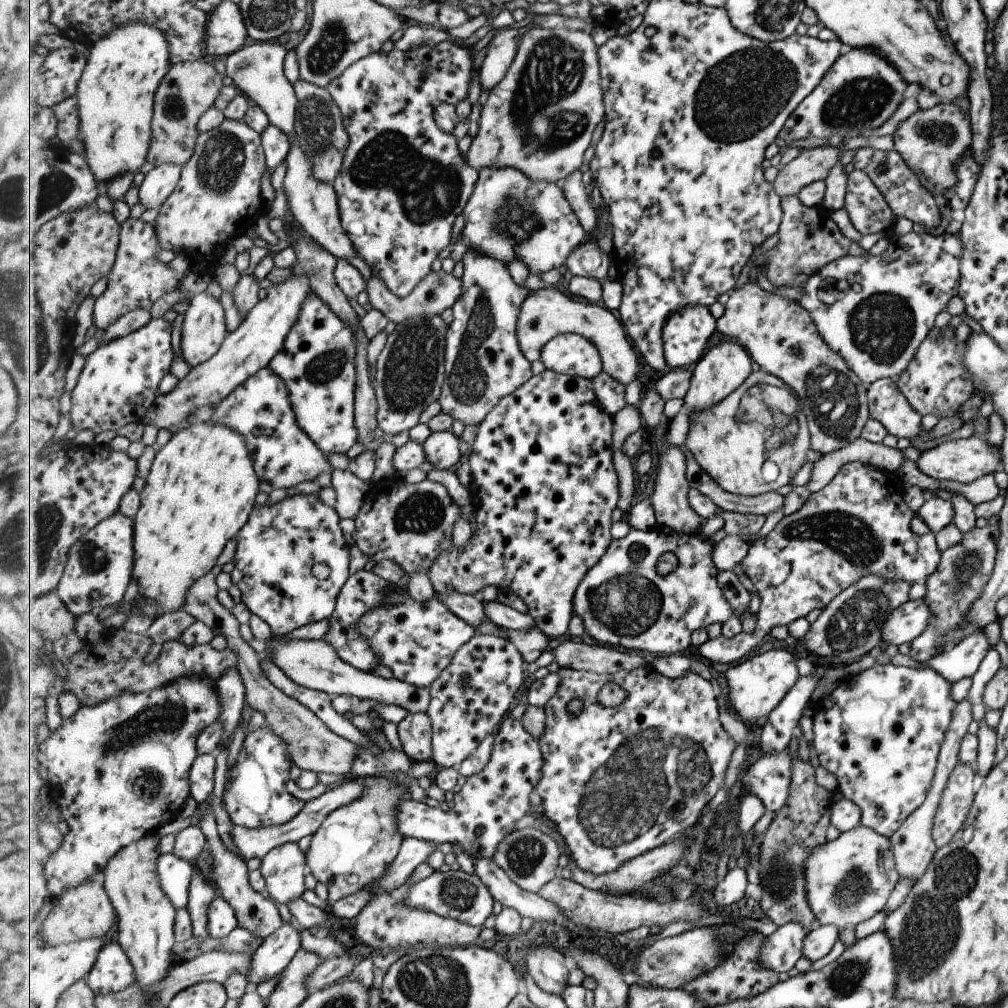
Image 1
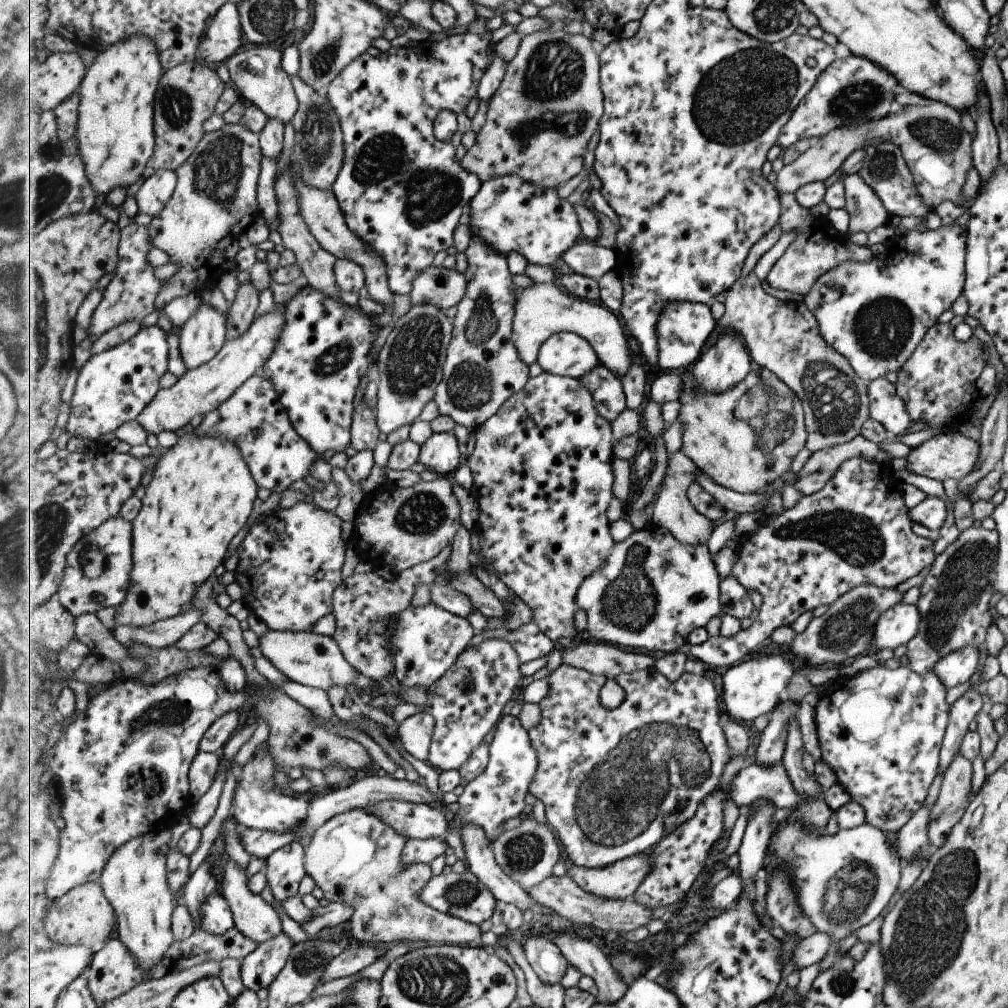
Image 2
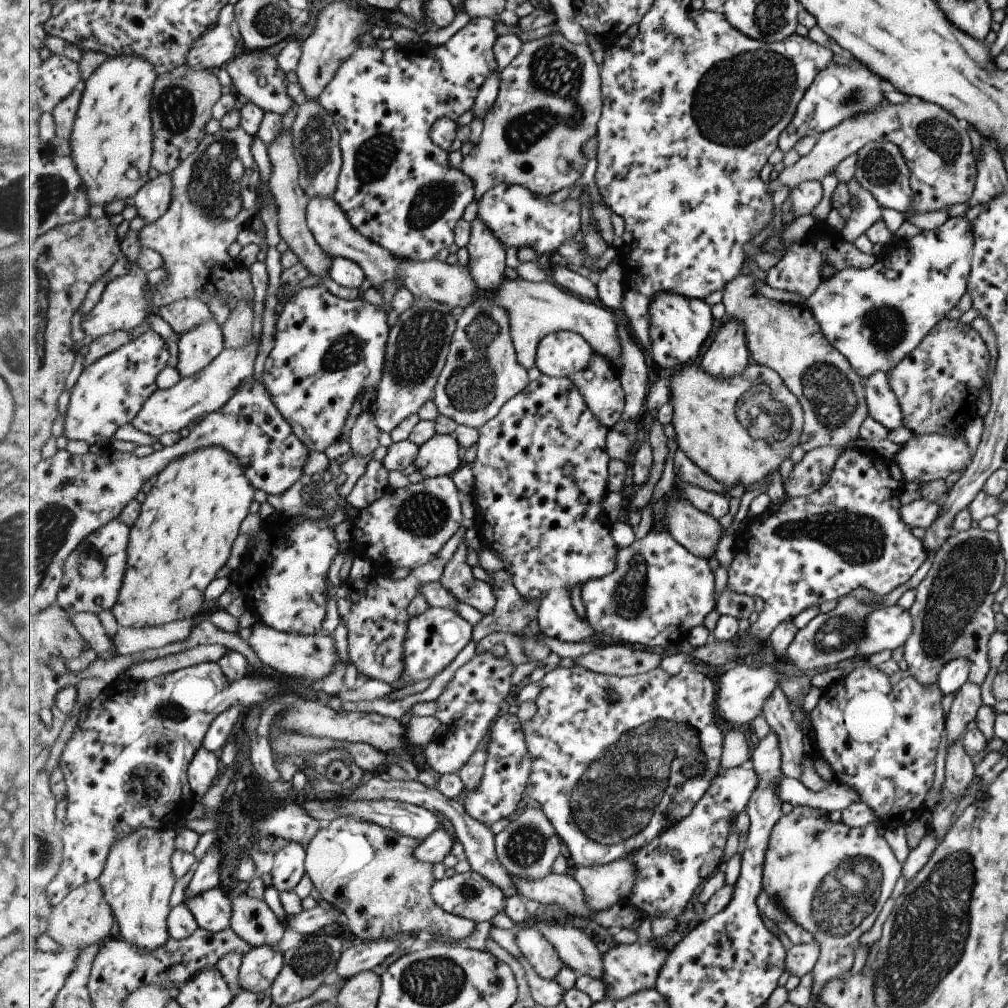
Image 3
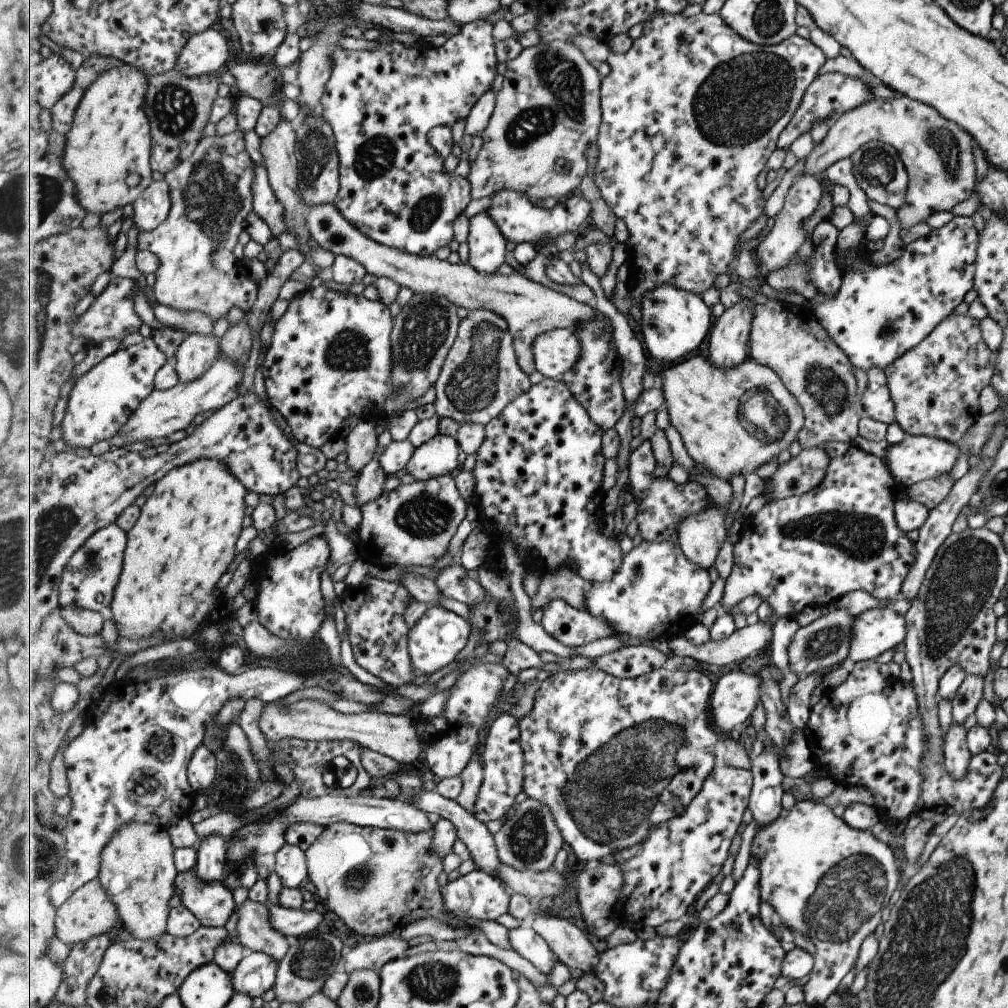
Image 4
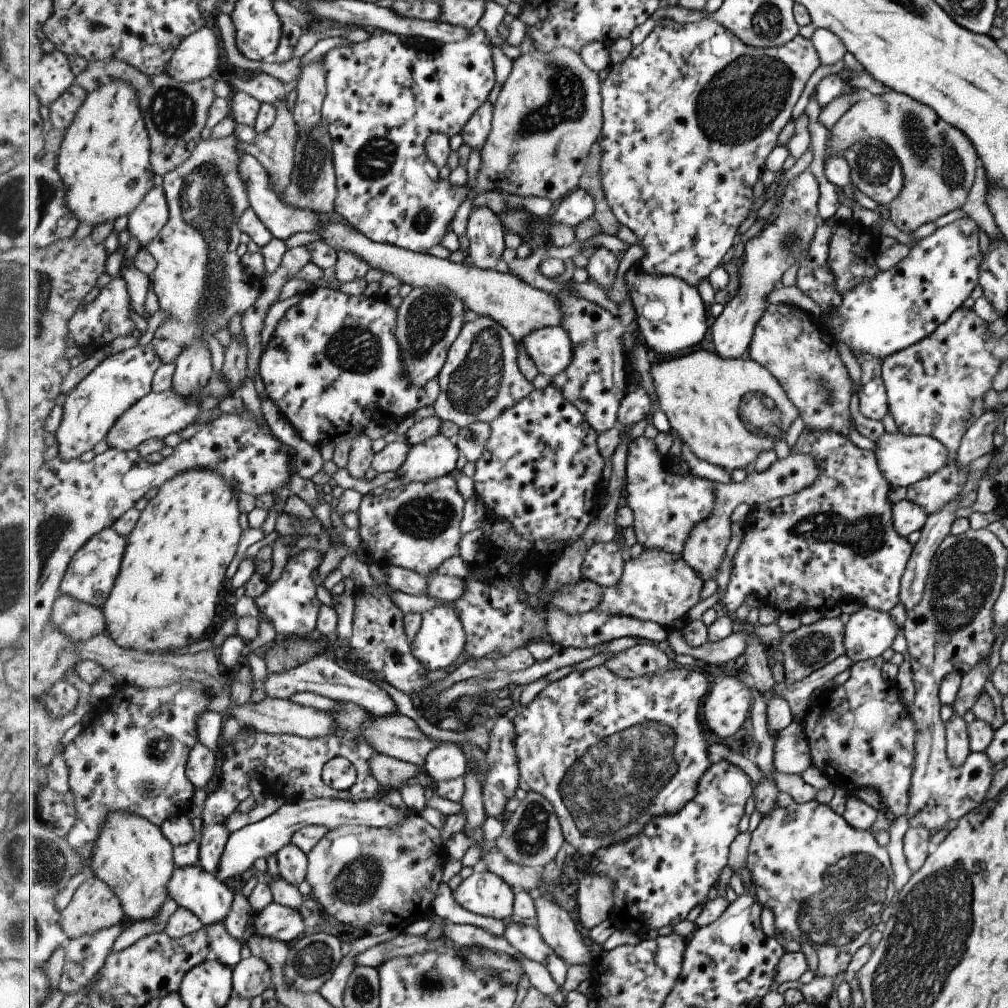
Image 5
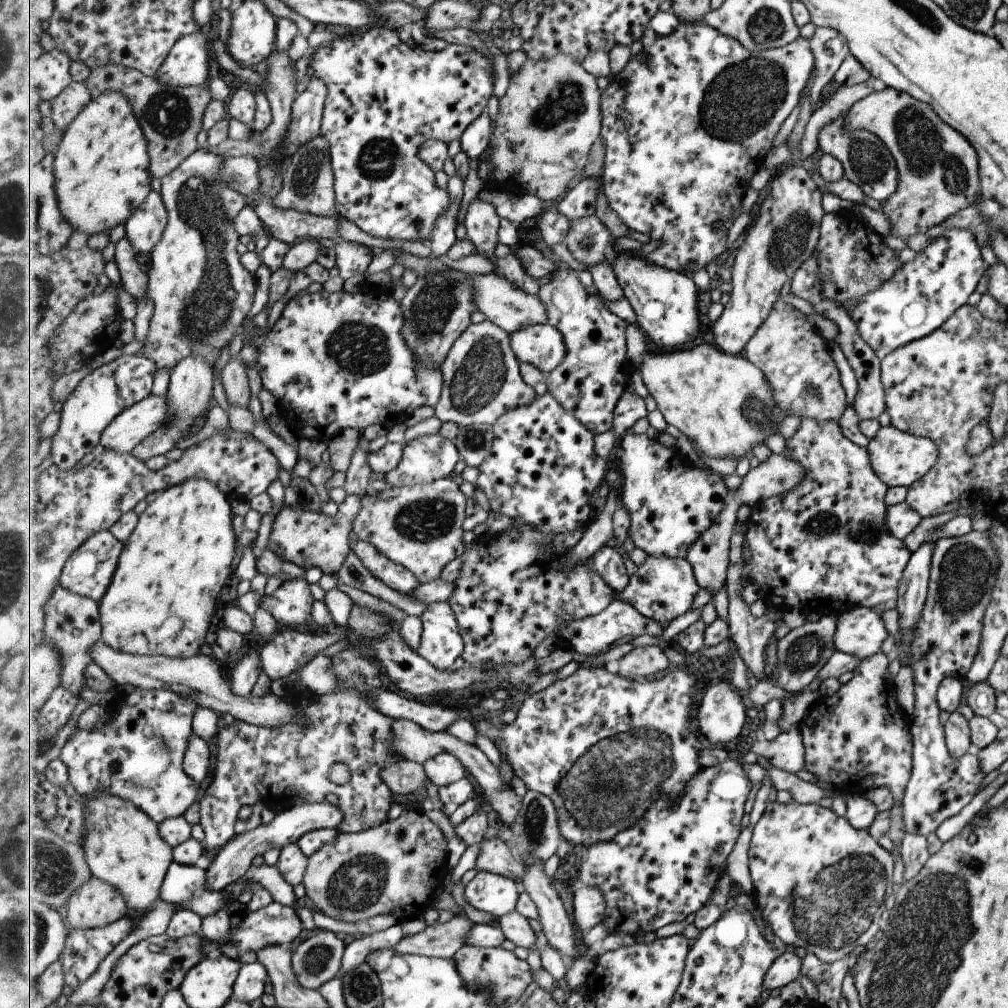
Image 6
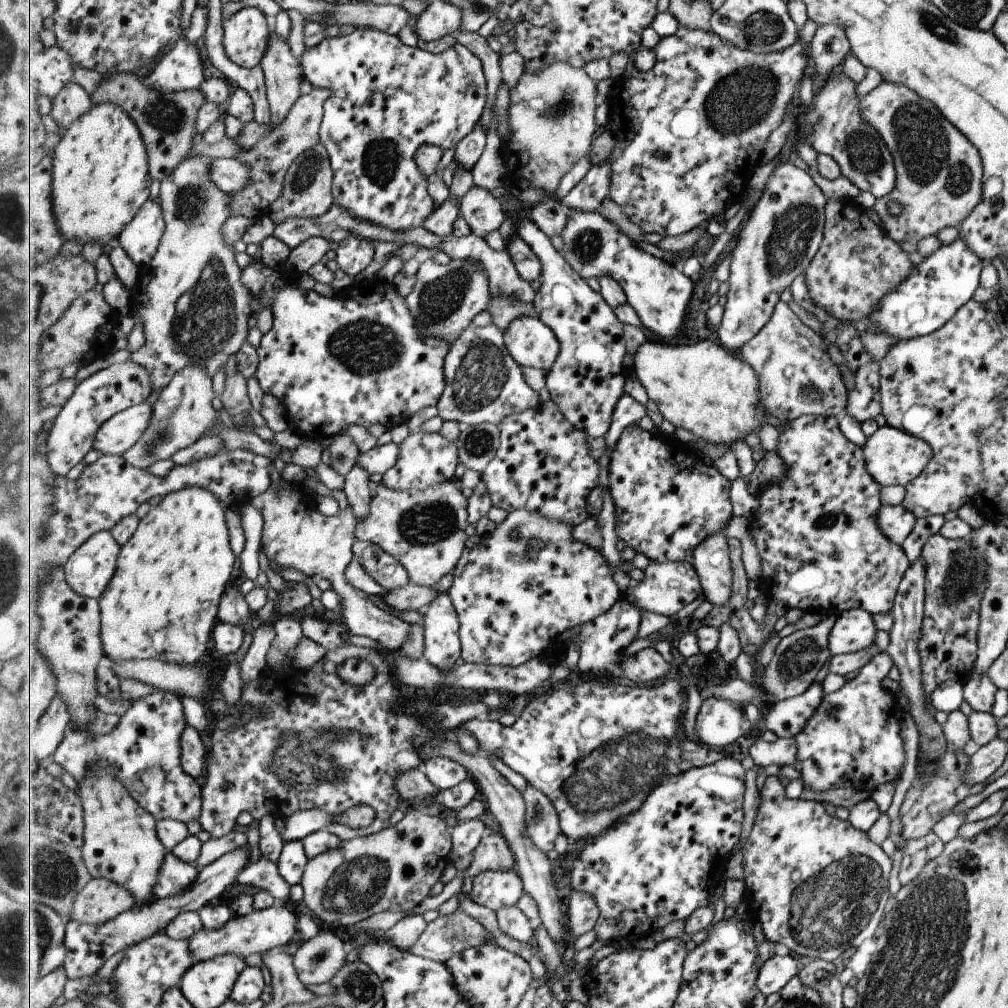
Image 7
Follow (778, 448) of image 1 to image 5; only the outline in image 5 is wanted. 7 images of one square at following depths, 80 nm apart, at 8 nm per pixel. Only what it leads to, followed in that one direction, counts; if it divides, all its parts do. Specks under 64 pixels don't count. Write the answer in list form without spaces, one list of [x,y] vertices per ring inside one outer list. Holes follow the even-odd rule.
[[[699,349],[691,352],[689,355],[675,358],[663,358],[660,363],[652,364],[650,373],[654,380],[659,409],[666,415],[671,428],[682,437],[682,440],[691,448],[699,459],[717,465],[727,470],[729,473],[733,472],[736,468],[747,468],[751,462],[757,460],[757,456],[759,456],[763,450],[771,450],[773,446],[775,446],[777,440],[784,440],[789,424],[798,416],[798,410],[787,398],[787,393],[782,387],[782,384],[778,381],[778,378],[775,378],[775,375],[767,367],[761,366],[761,364],[755,362],[755,360],[749,356],[743,356],[738,359],[726,359],[719,356],[715,351],[709,352],[709,350]]]

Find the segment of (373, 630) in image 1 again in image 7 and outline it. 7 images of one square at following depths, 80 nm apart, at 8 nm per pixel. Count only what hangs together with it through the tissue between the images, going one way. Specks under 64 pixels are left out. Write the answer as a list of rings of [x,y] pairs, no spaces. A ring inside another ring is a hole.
[[[448,592],[439,593],[424,613],[424,656],[441,671],[451,670],[455,662],[462,658],[461,622]]]

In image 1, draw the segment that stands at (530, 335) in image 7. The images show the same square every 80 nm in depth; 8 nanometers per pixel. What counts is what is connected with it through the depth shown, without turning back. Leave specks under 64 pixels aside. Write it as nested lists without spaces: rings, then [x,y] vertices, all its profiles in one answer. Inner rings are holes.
[[[563,333],[552,338],[543,347],[540,360],[546,369],[572,377],[594,379],[604,370],[598,346],[577,333]]]

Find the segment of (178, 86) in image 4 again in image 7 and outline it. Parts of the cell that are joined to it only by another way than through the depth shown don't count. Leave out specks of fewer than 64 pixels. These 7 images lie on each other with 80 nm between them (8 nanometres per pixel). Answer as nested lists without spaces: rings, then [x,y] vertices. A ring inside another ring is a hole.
[[[112,73],[103,75],[104,81],[92,94],[95,105],[118,104],[131,115],[142,131],[150,159],[150,176],[158,181],[167,178],[188,158],[193,136],[198,132],[196,122],[202,106],[207,104],[205,95],[199,89],[162,93],[146,85],[146,78],[133,73]]]

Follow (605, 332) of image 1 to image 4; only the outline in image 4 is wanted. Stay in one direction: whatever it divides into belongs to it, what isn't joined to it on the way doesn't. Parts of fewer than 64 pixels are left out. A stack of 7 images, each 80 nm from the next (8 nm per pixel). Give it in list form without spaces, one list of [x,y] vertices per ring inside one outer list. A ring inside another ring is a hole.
[[[335,204],[310,206],[307,216],[312,239],[323,249],[333,253],[335,257],[349,256],[361,262],[369,274],[377,278],[391,278],[401,287],[411,289],[414,294],[445,296],[457,307],[464,307],[468,311],[489,308],[497,312],[499,316],[503,316],[507,320],[509,331],[514,339],[518,364],[527,375],[537,371],[535,352],[533,352],[537,336],[557,329],[569,329],[575,332],[587,320],[603,316],[596,307],[583,304],[545,284],[533,282],[516,271],[509,276],[499,273],[481,274],[469,263],[451,264],[446,260],[439,260],[435,254],[429,257],[417,256],[417,254],[407,254],[403,250],[379,244],[352,226]]]

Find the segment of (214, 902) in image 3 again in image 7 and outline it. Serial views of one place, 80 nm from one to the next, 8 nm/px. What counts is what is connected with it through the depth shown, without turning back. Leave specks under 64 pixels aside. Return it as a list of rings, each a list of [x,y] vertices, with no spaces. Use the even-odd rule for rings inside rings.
[[[170,851],[162,864],[153,893],[157,899],[175,896],[187,890],[199,875],[200,869],[196,865],[181,860],[174,851]]]

